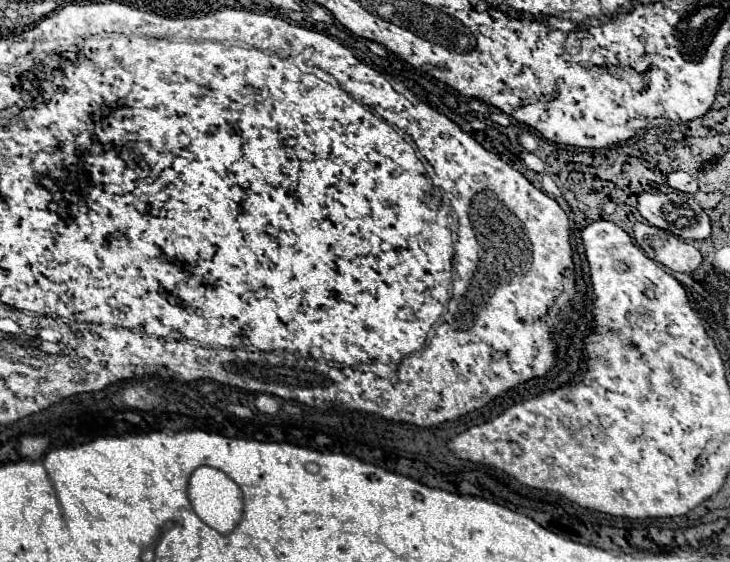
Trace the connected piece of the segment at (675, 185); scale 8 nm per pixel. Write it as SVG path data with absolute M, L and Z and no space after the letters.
M671 172L667 176L667 184L677 192L697 192L697 182L685 172Z

